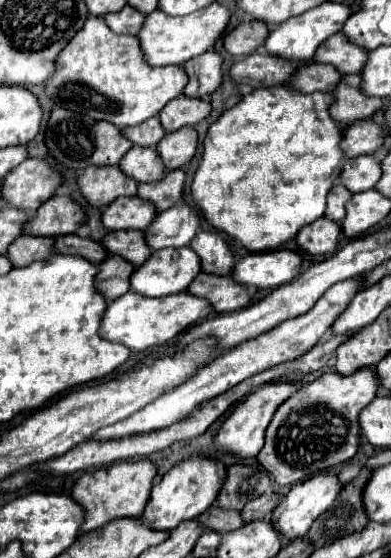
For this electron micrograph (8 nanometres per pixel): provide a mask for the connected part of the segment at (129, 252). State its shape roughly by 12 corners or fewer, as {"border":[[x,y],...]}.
{"border":[[111,231],[101,239],[109,255],[131,265],[149,257],[143,231]]}

